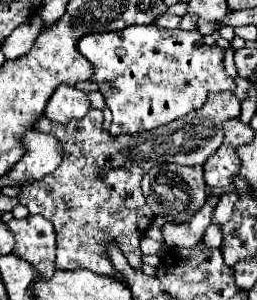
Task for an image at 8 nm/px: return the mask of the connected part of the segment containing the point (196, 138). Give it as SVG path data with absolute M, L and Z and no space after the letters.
M211 93L205 101L205 105L199 111L187 113L185 117L161 125L157 129L151 129L149 133L137 133L137 135L121 135L113 137L107 129L103 129L103 113L97 109L89 109L89 113L79 119L71 121L67 125L57 125L49 121L47 117L41 117L37 125L33 125L35 131L53 133L61 145L63 145L63 161L61 165L31 183L25 183L19 193L19 203L25 205L33 215L43 215L55 225L57 235L57 269L89 269L97 275L115 277L113 265L105 255L105 243L115 241L117 247L123 251L131 267L141 267L141 251L139 241L145 237L149 225L153 223L153 213L145 203L145 197L141 193L141 177L157 163L179 163L179 165L205 165L205 159L209 159L217 147L223 143L223 123L227 119L235 119L241 113L241 103L233 93Z

